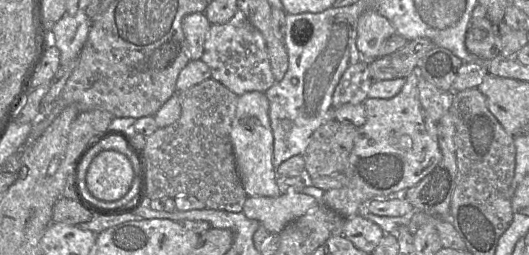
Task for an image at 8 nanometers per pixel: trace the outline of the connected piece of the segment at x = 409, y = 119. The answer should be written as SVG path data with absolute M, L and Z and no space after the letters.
M418 69L406 78L401 91L392 98L364 101L367 120L357 129L353 149L344 170L346 184L324 192L320 205L349 218L376 196L388 195L416 185L441 162L437 123L426 113L419 98Z

